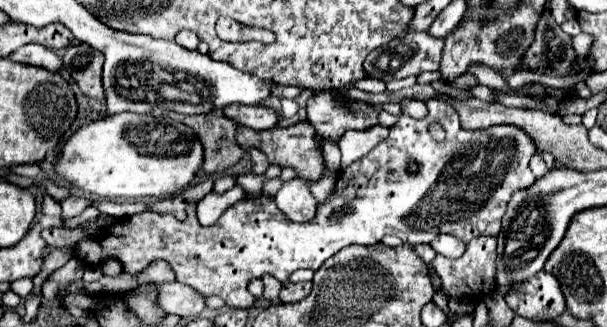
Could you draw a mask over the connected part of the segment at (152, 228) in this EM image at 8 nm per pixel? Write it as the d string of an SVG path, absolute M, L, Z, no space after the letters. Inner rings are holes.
M437 96L427 100L429 114L421 120L415 120L407 114L399 116L399 122L391 126L389 136L379 142L365 158L353 162L351 166L339 170L335 190L327 196L325 202L319 202L317 214L313 220L297 224L283 216L271 196L247 196L237 204L229 206L223 216L213 226L201 226L197 220L197 202L189 202L187 220L177 220L173 214L143 212L115 220L107 228L97 228L97 220L81 224L85 236L75 246L75 258L87 266L101 266L105 260L119 260L127 274L141 274L155 260L165 260L171 264L177 282L191 286L203 296L221 296L229 308L251 308L255 296L249 294L247 284L253 278L261 278L265 272L275 276L279 282L285 282L295 270L311 268L319 270L327 258L337 254L341 248L351 244L373 246L381 242L385 234L399 236L405 244L429 244L439 232L453 232L463 242L469 242L477 236L497 236L501 228L503 208L507 208L507 198L519 188L529 188L535 182L535 174L529 170L529 160L537 152L533 140L519 126L499 124L483 130L463 130L459 126L457 110L451 102L445 102ZM439 120L447 136L443 142L437 142L427 132L427 126ZM409 164L417 164L415 172L409 172Z

